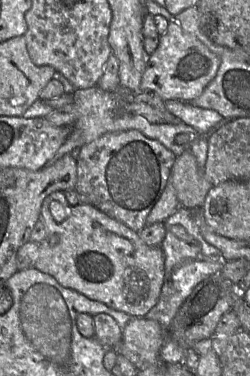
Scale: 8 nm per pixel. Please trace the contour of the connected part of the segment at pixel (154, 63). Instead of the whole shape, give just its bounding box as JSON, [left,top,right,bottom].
[140,20,220,101]

